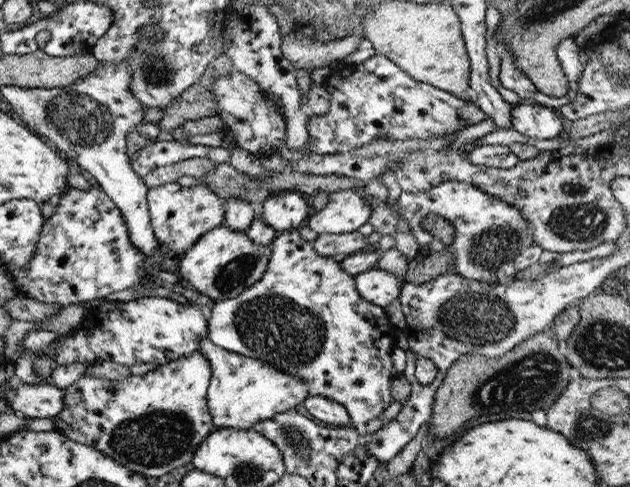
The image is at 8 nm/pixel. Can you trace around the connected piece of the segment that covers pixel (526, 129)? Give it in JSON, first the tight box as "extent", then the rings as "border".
{"extent":[511,100,564,140],"border":[[[523,100],[511,108],[513,129],[536,140],[550,140],[562,135],[564,126],[560,118],[557,110]]]}

